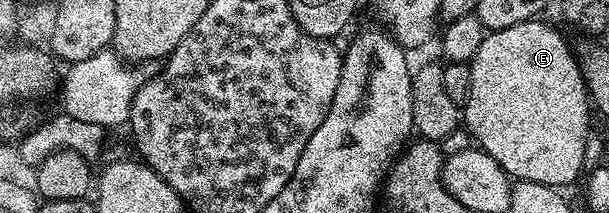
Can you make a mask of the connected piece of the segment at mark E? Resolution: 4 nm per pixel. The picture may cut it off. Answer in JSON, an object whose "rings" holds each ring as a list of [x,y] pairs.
{"rings":[[[542,21],[521,22],[512,24],[512,28],[487,33],[480,44],[480,52],[468,63],[470,91],[464,103],[464,126],[470,129],[480,149],[492,156],[511,179],[563,188],[576,181],[578,173],[580,178],[586,166],[586,138],[592,132],[592,103],[575,51],[570,51],[560,31]]]}

